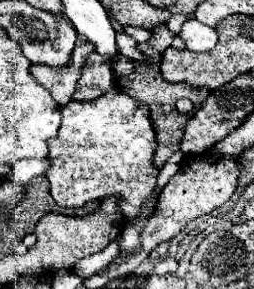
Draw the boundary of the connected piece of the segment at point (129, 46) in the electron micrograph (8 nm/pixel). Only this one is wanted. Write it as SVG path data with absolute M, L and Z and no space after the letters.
M116 32L116 46L118 46L118 52L132 58L132 60L146 60L140 52L138 52L138 42L134 42L128 34L124 32Z

